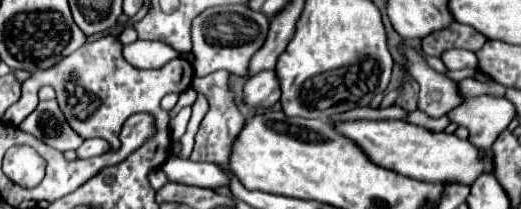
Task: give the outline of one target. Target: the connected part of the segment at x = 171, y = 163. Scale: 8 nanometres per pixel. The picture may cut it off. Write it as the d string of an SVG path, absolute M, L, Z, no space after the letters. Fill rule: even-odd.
M171 156L163 164L163 172L171 182L177 184L211 188L211 190L229 186L229 176L219 164L203 164L203 162L191 162L191 160L181 160L177 156Z

